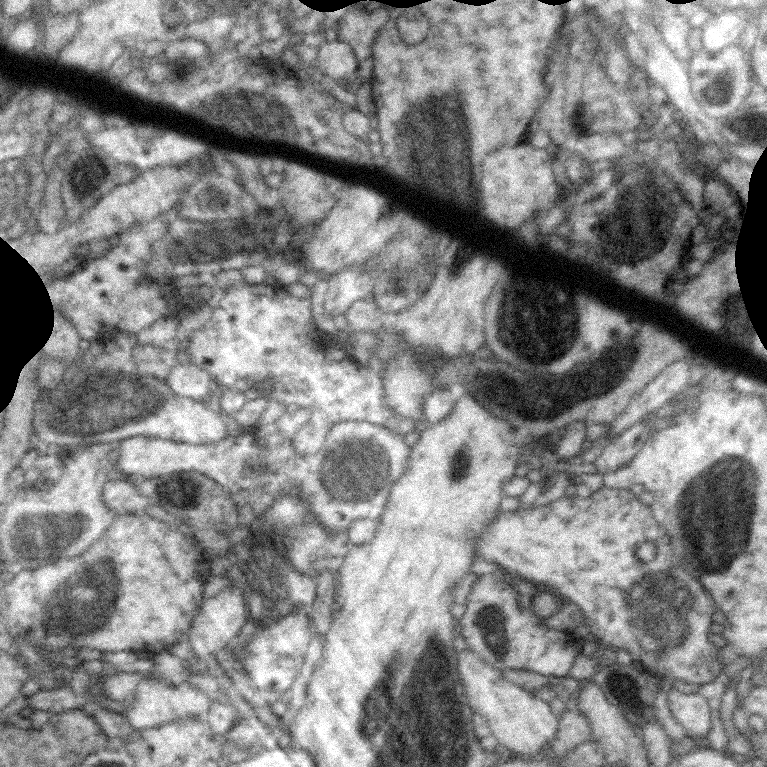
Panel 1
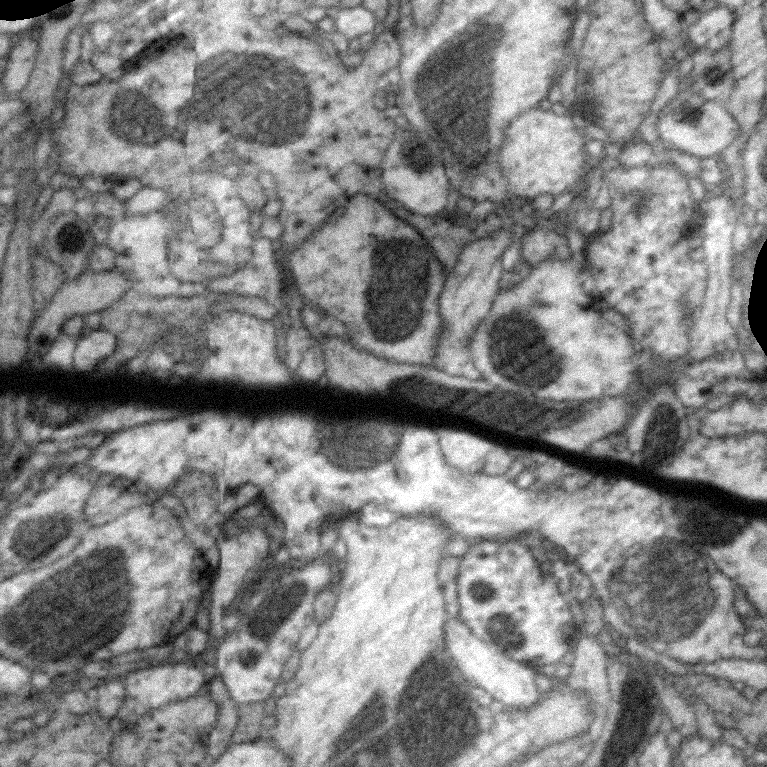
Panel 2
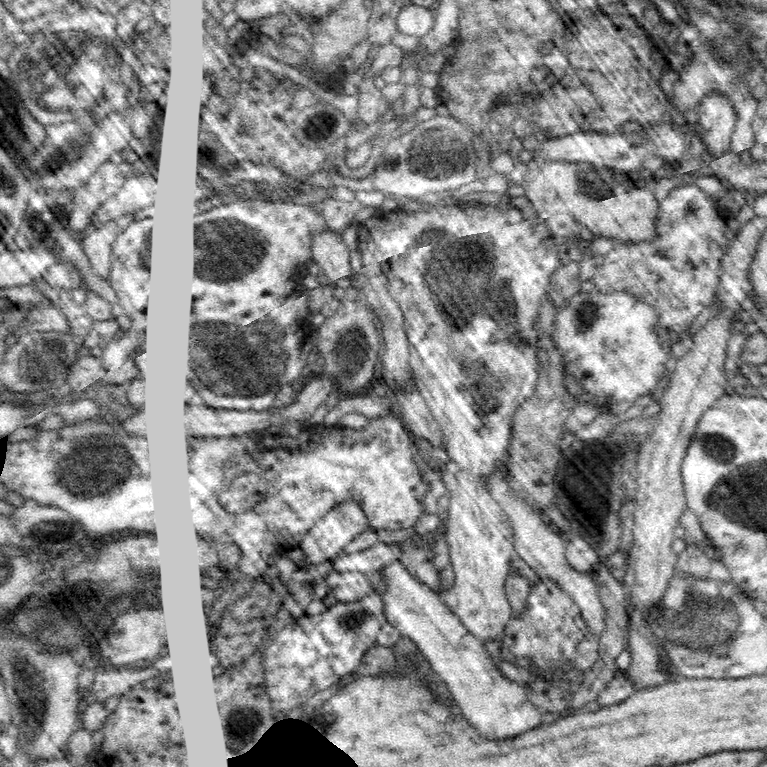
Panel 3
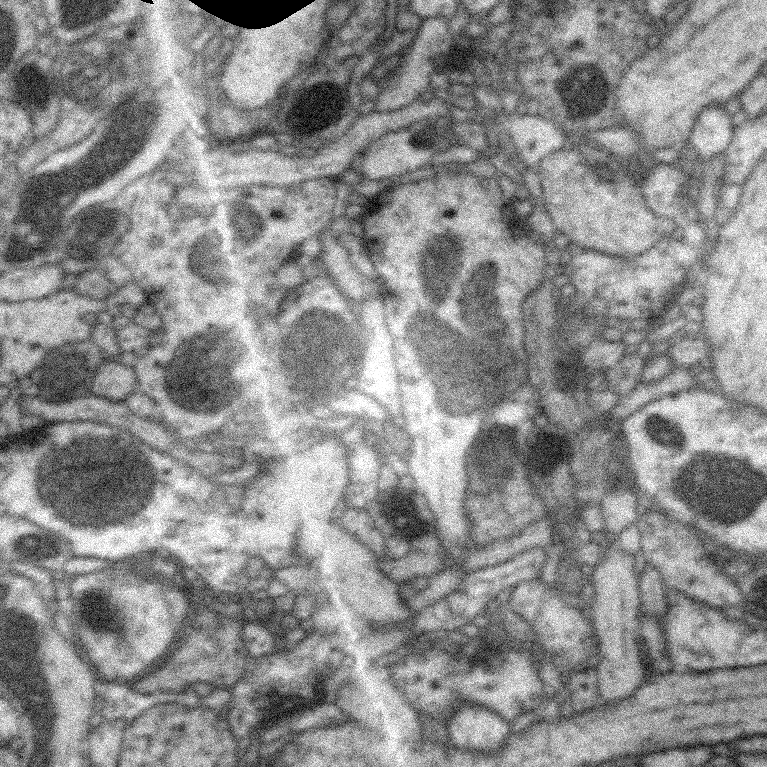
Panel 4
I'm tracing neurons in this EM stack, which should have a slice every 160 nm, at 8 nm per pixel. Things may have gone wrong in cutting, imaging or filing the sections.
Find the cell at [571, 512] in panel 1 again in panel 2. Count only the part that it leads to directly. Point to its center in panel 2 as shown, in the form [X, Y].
[311, 442]

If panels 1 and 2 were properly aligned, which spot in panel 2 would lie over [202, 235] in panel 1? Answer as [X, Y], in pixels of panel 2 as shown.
[189, 301]

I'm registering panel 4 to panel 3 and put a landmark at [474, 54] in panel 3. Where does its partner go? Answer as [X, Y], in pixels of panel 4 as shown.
[464, 37]

